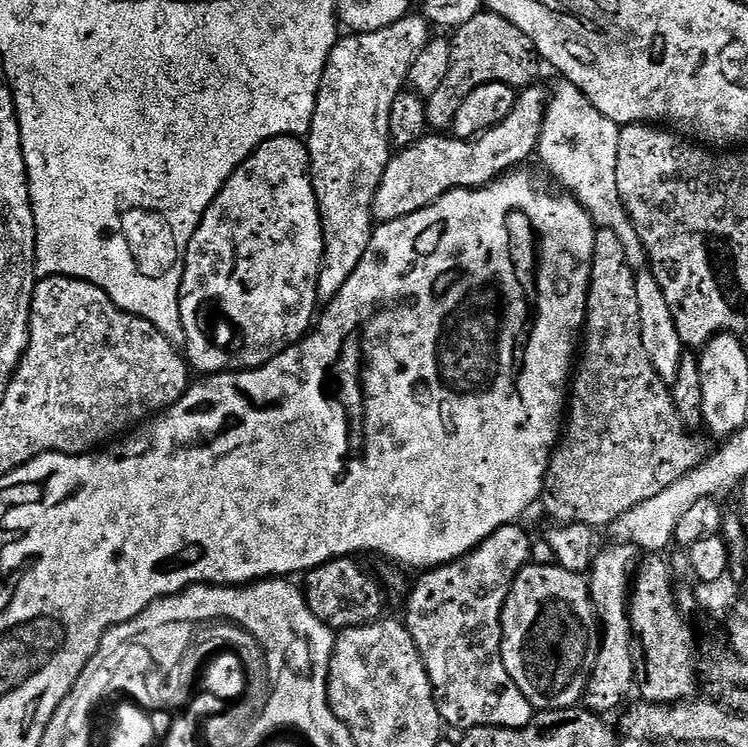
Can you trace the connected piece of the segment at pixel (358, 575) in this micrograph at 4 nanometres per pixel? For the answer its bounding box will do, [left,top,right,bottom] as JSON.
[302,558,384,630]

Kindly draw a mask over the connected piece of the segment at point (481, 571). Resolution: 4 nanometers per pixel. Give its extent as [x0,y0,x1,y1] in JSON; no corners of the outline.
[406,523,534,730]

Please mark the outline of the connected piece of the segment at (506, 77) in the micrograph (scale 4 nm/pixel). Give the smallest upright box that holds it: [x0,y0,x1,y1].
[426,11,542,130]

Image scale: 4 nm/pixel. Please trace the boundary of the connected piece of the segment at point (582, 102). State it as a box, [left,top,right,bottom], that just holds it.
[538,82,620,229]

